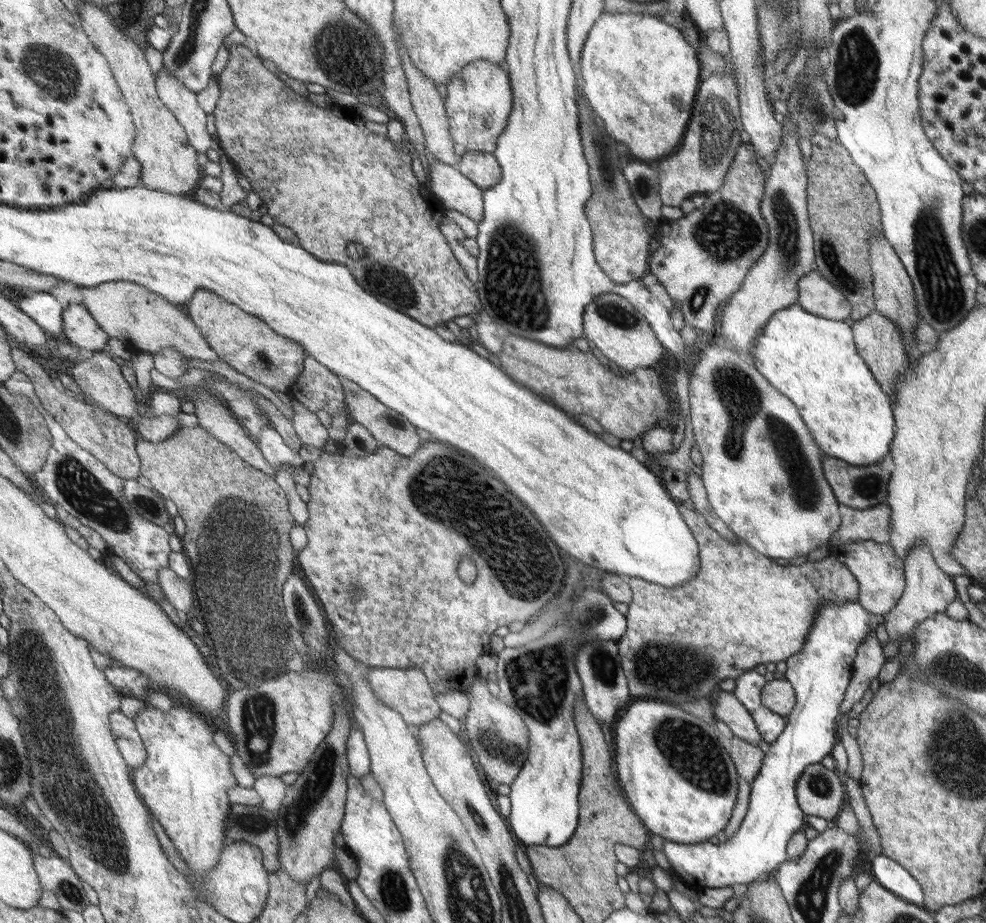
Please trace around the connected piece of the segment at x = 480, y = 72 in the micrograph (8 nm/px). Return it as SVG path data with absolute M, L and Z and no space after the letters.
M489 60L474 61L457 72L446 85L447 115L456 144L462 144L466 151L494 154L514 106L514 89L509 72Z

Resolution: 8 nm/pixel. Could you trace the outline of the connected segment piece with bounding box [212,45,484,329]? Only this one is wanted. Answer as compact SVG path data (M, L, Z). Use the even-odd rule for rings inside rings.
M233 45L229 49L229 61L216 76L219 84L220 98L213 110L215 118L215 126L217 128L217 136L219 137L219 145L228 156L229 161L234 164L239 174L248 176L252 180L252 190L266 203L268 214L272 216L278 224L288 226L292 230L296 230L296 236L300 238L299 246L304 250L311 252L319 260L324 262L340 262L344 266L348 266L348 270L352 270L351 274L356 274L355 278L359 283L371 292L377 299L381 299L387 303L389 307L395 308L397 311L403 311L404 314L411 315L413 319L417 319L424 326L432 327L445 324L449 320L455 320L457 317L470 317L477 313L483 312L482 299L479 297L478 287L472 284L471 279L467 277L466 271L462 264L455 257L455 253L451 250L451 245L447 242L447 237L438 228L438 222L434 220L434 210L430 206L428 200L424 200L426 196L422 192L428 194L428 190L424 190L422 184L418 184L418 180L412 174L410 168L410 154L404 152L400 154L400 150L407 150L408 143L405 141L401 148L397 148L394 144L390 144L388 136L385 134L374 134L368 128L364 128L364 122L360 120L358 113L350 112L348 107L331 105L325 108L310 104L306 98L294 94L292 88L288 88L282 80L278 80L274 74L270 74L262 62L244 46ZM348 242L360 242L366 248L366 260L352 260L348 258Z

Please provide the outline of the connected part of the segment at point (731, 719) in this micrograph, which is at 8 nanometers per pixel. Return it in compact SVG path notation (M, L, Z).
M720 691L713 706L717 720L722 720L724 724L727 724L734 737L766 750L767 744L763 742L752 715L733 692Z

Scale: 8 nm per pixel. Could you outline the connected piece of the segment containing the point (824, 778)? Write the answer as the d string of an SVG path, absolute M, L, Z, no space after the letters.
M822 763L807 766L796 784L799 806L805 815L825 818L832 823L844 802L840 778Z

